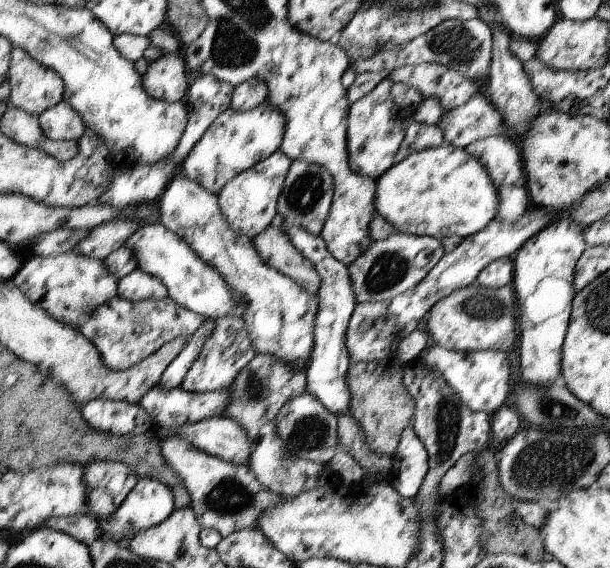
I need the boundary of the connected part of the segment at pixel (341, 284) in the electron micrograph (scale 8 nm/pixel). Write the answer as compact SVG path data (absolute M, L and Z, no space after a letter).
M278 221L278 226L288 236L291 245L315 267L322 280L317 293L314 349L306 370L306 392L312 394L330 413L339 415L349 412L350 390L346 383L346 374L351 363L346 347L346 332L357 304L348 267L333 258L321 236L313 236L301 227L285 221Z

